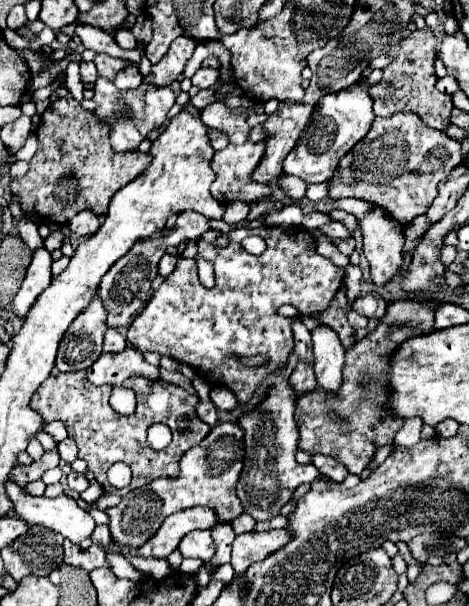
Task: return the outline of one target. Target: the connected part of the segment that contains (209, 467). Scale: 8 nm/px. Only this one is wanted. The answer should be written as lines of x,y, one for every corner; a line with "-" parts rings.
233,422
217,424
199,448
191,448
191,452
183,454
183,468
179,478
175,480
153,480
143,488
131,490
123,496
119,506
107,508
109,530
113,540
119,544
119,552
133,564
135,570
147,572
153,580
163,580
169,574
167,560
161,558
137,558
137,550
159,530
163,520
179,510
187,510
191,506
209,506
221,514
223,522
235,520
243,508
235,494
235,480
243,468
243,430

